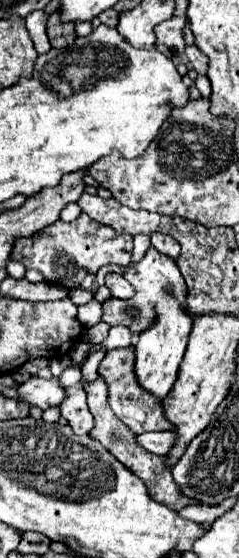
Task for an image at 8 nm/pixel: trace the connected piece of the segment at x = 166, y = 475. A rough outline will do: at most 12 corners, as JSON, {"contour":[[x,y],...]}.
{"contour":[[98,375],[82,381],[96,419],[90,435],[180,511],[200,501],[176,485],[164,455],[146,451],[108,405]]}

